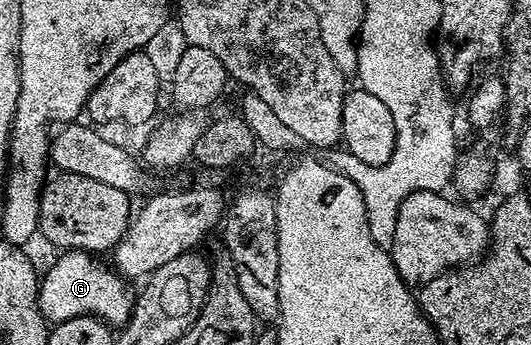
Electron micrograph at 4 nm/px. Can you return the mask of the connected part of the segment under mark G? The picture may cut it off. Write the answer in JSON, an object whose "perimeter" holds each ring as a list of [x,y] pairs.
{"perimeter":[[[71,251],[59,254],[58,261],[51,267],[50,272],[45,272],[38,289],[38,308],[42,310],[42,318],[51,324],[57,325],[81,315],[94,315],[111,325],[125,325],[130,320],[131,312],[136,302],[135,296],[130,296],[126,288],[127,280],[117,270],[109,269],[101,263],[101,258],[95,257],[89,251]]]}

